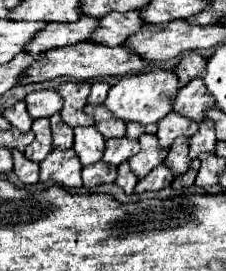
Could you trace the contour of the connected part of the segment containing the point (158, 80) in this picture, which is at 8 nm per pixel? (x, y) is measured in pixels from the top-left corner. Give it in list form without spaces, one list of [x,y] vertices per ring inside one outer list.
[[[150,70],[150,72],[142,72],[142,74],[124,76],[120,82],[116,82],[110,88],[104,106],[108,108],[108,112],[114,118],[120,118],[122,122],[152,124],[152,122],[158,122],[160,118],[164,118],[168,112],[172,112],[176,92],[178,92],[178,78],[174,72]]]

